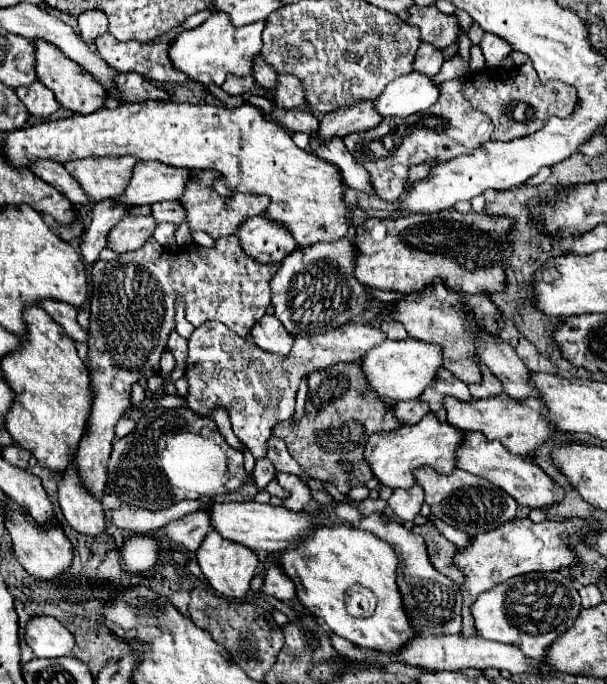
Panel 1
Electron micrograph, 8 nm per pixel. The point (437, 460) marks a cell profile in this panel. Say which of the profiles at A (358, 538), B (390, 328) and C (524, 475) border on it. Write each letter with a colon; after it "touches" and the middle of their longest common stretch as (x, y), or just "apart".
A: apart
B: apart
C: touches (454, 449)

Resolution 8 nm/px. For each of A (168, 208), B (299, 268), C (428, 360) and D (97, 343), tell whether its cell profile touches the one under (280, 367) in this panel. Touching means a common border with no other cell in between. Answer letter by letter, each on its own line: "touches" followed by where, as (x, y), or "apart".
A: apart
B: touches (324, 331)
C: touches (370, 347)
D: touches (225, 325)

